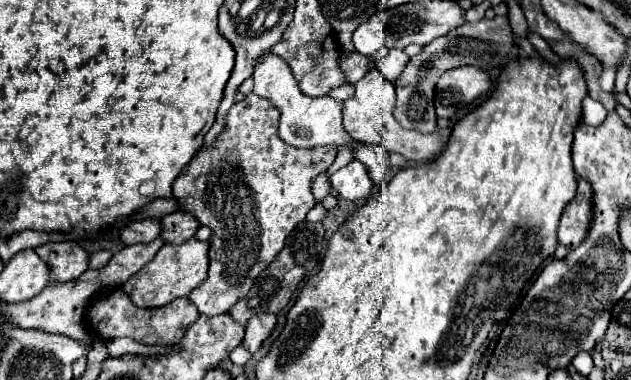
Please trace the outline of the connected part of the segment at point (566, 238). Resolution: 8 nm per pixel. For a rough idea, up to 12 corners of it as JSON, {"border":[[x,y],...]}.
{"border":[[578,178],[578,192],[564,208],[558,242],[576,248],[592,222],[592,186]]}

